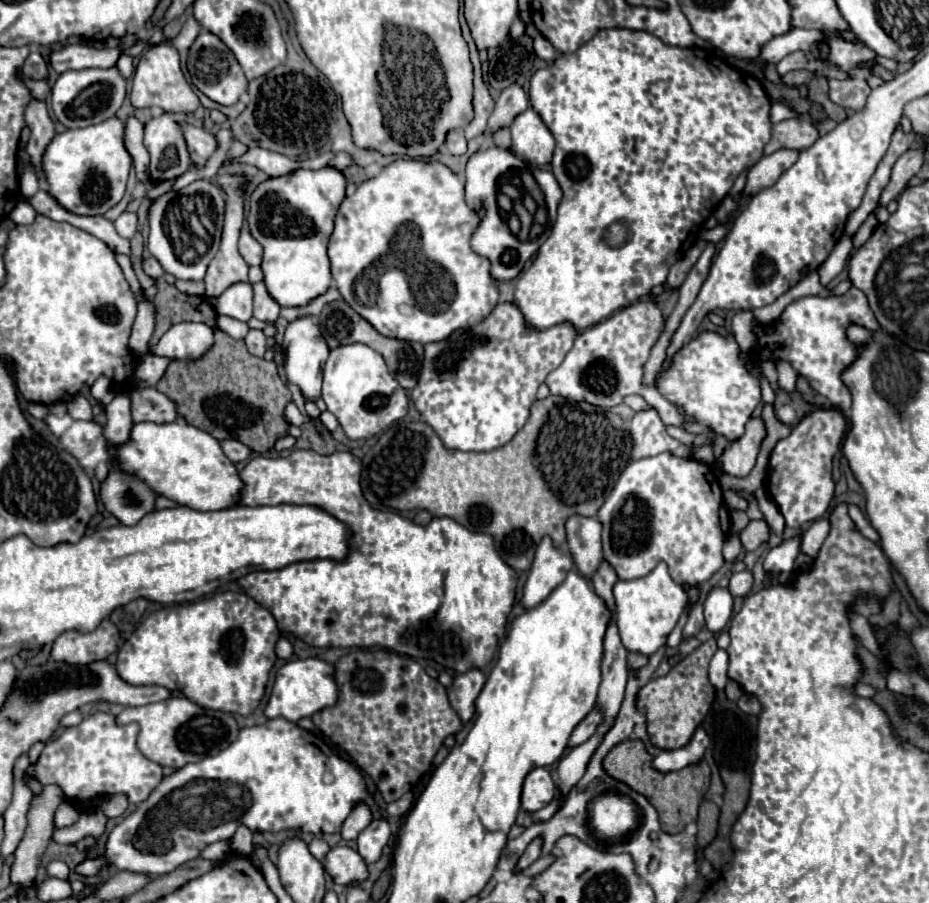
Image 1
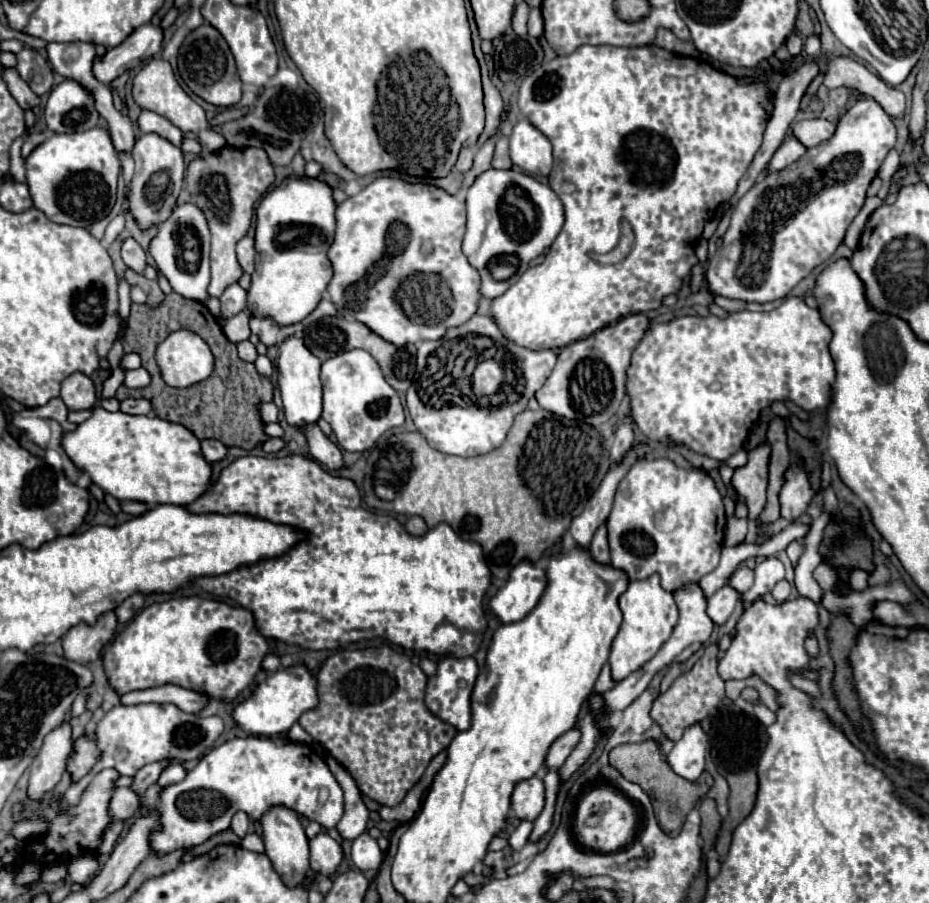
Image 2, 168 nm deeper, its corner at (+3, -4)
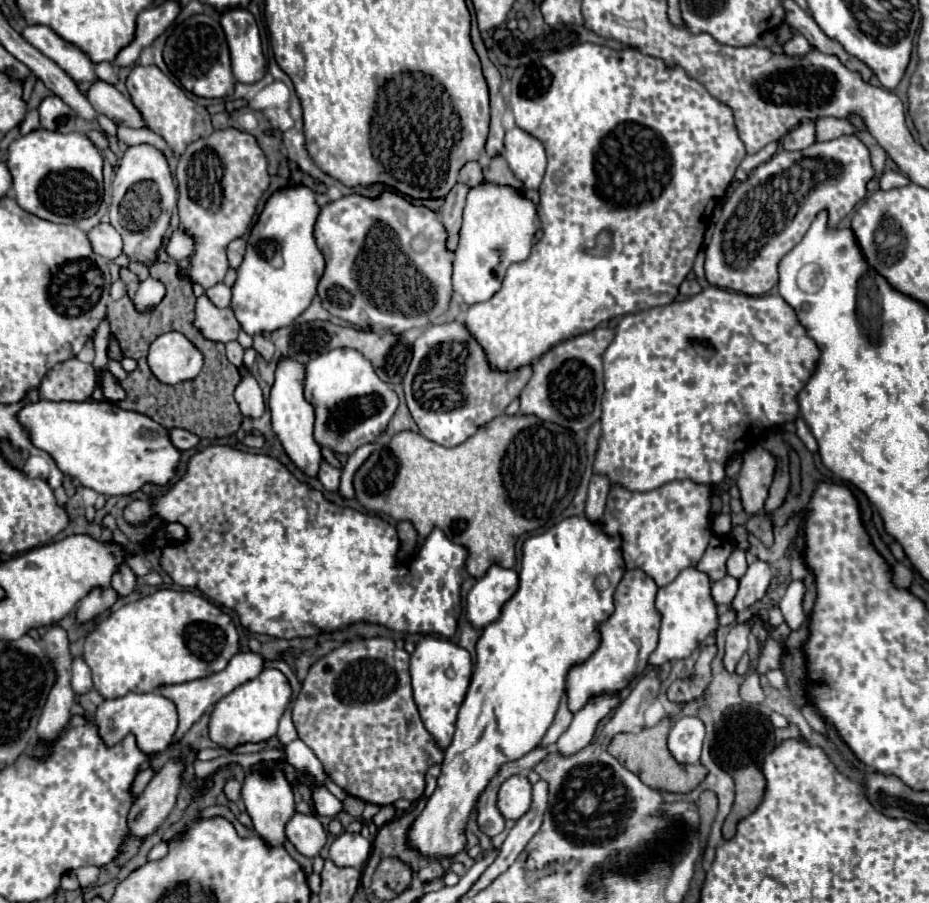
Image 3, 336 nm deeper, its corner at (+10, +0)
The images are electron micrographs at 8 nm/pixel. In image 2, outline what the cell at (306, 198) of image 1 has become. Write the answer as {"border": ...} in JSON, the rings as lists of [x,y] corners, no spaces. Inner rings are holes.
{"border":[[[291,176],[285,178],[275,190],[271,190],[257,206],[257,266],[251,274],[251,288],[247,290],[247,306],[257,318],[273,318],[277,326],[291,326],[309,316],[325,292],[333,268],[327,258],[327,250],[335,234],[335,202],[331,198],[331,188],[317,178]]]}

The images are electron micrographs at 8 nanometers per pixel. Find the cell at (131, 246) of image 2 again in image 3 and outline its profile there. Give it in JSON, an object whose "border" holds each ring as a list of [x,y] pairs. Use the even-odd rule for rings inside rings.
{"border":[[[98,224],[88,232],[88,238],[94,246],[94,252],[106,256],[108,260],[122,256],[122,248],[124,248],[122,236],[110,224]]]}

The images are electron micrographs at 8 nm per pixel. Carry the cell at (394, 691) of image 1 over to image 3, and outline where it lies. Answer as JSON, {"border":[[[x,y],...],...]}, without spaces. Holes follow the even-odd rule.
{"border":[[[364,638],[342,644],[310,666],[300,694],[292,704],[292,720],[298,738],[312,748],[324,770],[348,794],[378,806],[394,804],[400,798],[418,800],[424,794],[424,774],[428,766],[440,764],[444,750],[424,728],[412,698],[408,652],[396,650],[390,638]]]}

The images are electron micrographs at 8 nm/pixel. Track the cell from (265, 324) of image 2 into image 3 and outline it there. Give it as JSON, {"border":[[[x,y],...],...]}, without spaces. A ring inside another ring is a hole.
{"border":[[[256,334],[254,336],[254,350],[264,358],[264,360],[270,360],[272,354],[274,354],[274,344],[270,340],[268,334]]]}

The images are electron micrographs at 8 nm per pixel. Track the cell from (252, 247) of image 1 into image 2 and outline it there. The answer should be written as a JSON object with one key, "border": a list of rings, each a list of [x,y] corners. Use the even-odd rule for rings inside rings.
{"border":[[[245,236],[237,244],[237,260],[243,268],[243,272],[251,274],[253,272],[253,260],[255,260],[255,248],[253,248],[253,238]]]}

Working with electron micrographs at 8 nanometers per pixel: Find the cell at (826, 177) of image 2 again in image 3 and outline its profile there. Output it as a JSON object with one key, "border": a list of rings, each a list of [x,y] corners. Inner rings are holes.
{"border":[[[856,134],[840,136],[828,142],[816,142],[800,152],[778,150],[768,162],[752,170],[748,180],[742,182],[724,204],[722,216],[714,226],[712,242],[706,248],[704,270],[708,284],[746,296],[768,294],[778,284],[780,260],[800,242],[816,214],[826,210],[828,228],[836,228],[840,220],[848,216],[856,208],[856,204],[860,204],[866,198],[866,182],[872,176],[874,170],[870,164],[870,152]]]}

